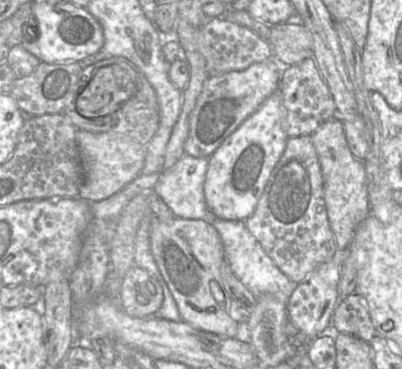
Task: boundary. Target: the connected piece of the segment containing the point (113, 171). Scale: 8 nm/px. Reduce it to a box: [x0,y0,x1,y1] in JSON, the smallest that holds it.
[75,129,146,202]

